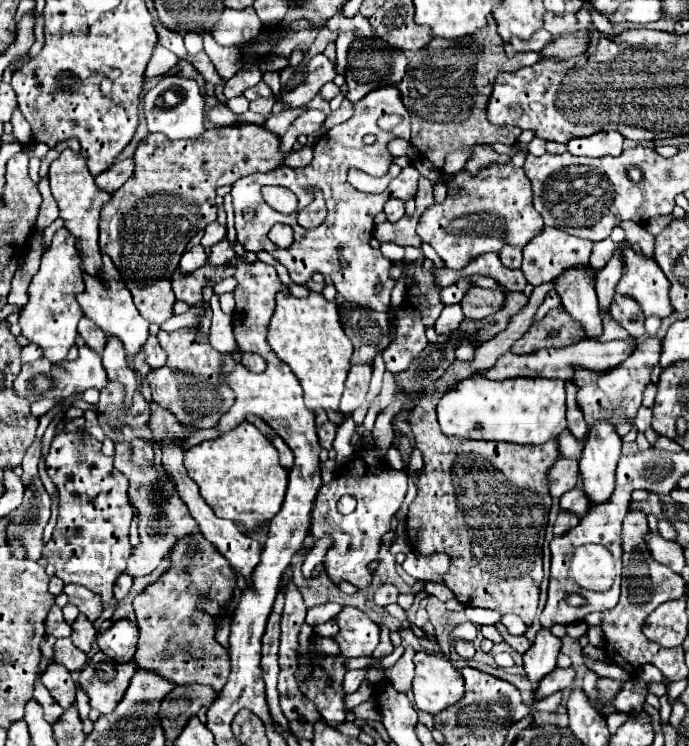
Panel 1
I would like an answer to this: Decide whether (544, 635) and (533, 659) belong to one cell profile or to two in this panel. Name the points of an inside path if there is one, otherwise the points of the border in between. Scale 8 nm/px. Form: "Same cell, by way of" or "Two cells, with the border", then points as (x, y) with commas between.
Same cell, by way of (540, 648)

